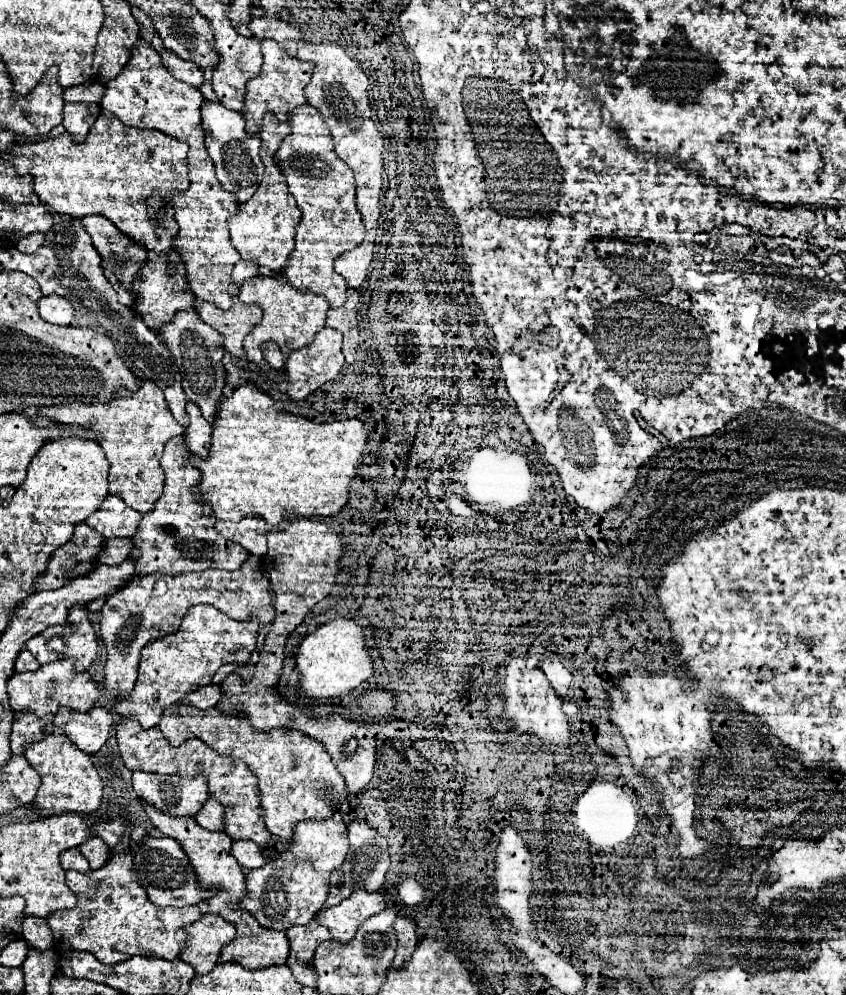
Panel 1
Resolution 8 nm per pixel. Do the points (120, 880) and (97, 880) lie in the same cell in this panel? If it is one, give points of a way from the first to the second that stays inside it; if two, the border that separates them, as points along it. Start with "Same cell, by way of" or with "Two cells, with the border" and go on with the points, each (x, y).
Same cell, by way of (109, 873)

